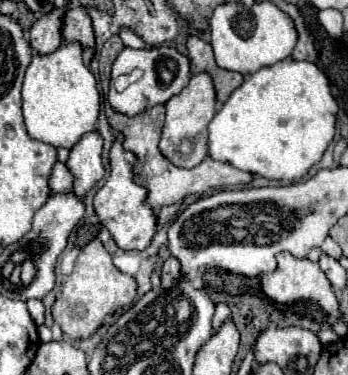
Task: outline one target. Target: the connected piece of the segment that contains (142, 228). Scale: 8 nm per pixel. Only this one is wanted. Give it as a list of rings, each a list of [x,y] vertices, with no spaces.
[[[116,138],[116,142],[110,148],[110,178],[94,196],[94,212],[98,214],[100,224],[110,230],[116,246],[122,250],[148,248],[156,232],[156,214],[146,204],[146,190],[132,180],[134,162],[136,162],[136,156],[122,148],[122,138]]]

